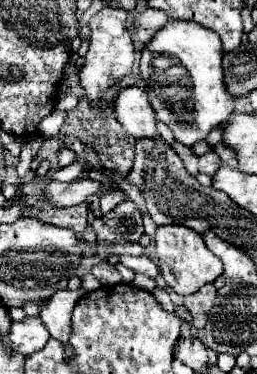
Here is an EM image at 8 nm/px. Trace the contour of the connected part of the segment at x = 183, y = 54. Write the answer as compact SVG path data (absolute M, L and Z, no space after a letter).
M175 19L163 25L141 51L141 77L145 81L151 107L157 119L169 125L175 139L185 147L193 147L193 143L205 139L211 129L225 125L231 117L235 97L231 97L223 87L221 57L223 57L223 47L215 31L203 25L195 25L193 21L175 21Z

